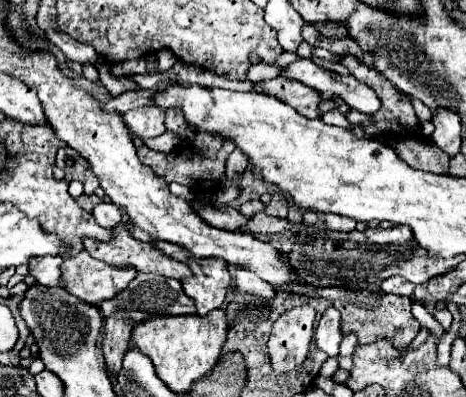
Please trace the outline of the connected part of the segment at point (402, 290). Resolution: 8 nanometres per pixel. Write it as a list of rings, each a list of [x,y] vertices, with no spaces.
[[[388,278],[386,282],[382,282],[382,290],[390,292],[390,294],[398,294],[398,296],[412,296],[414,294],[414,284],[406,282],[406,278]]]

